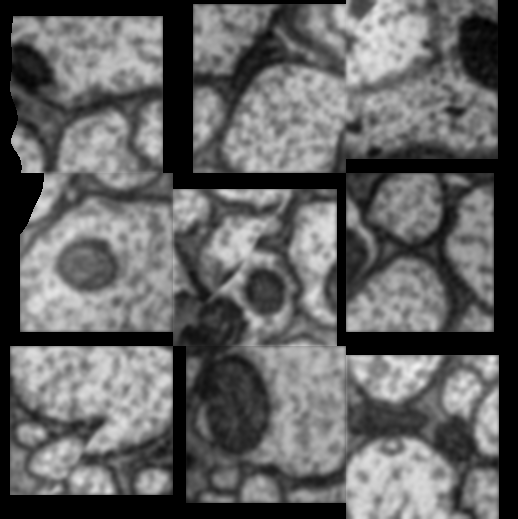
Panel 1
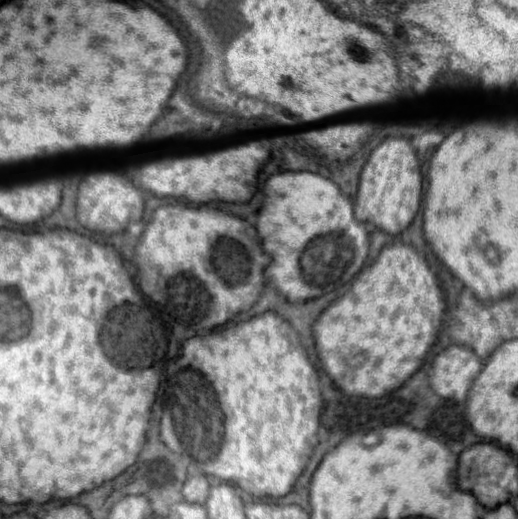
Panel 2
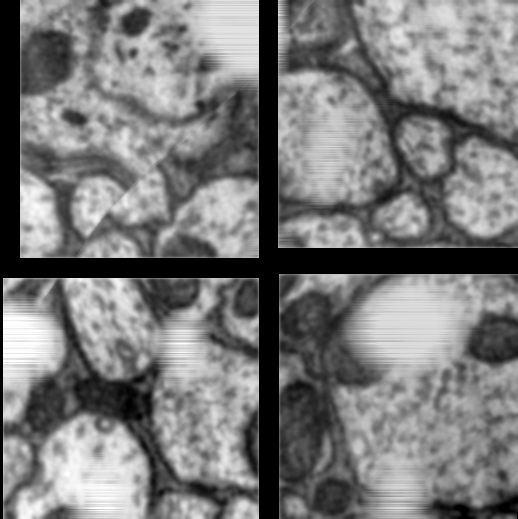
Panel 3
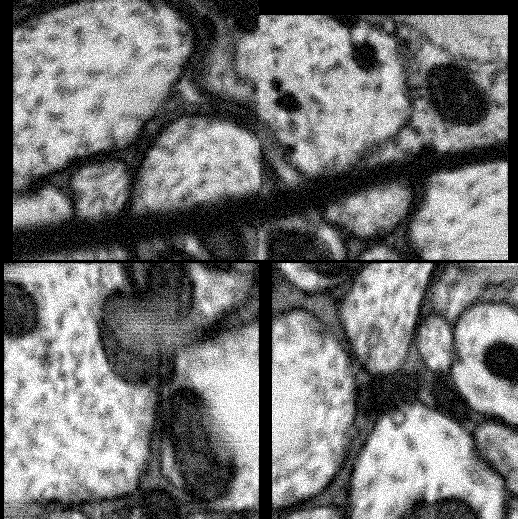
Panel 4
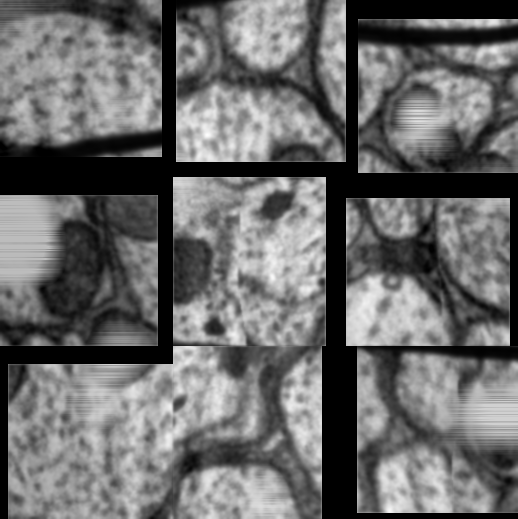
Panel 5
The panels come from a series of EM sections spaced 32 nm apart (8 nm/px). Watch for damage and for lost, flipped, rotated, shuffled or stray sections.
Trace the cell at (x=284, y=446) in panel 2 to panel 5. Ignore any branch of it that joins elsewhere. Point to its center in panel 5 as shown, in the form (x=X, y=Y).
(x=483, y=217)

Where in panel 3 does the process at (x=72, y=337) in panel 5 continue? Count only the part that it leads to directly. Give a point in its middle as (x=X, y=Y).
(x=295, y=507)

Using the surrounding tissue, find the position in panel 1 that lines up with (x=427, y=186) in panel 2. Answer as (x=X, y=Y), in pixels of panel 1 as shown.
(x=452, y=217)

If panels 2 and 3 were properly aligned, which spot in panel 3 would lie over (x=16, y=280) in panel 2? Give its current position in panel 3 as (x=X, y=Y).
(x=486, y=309)

